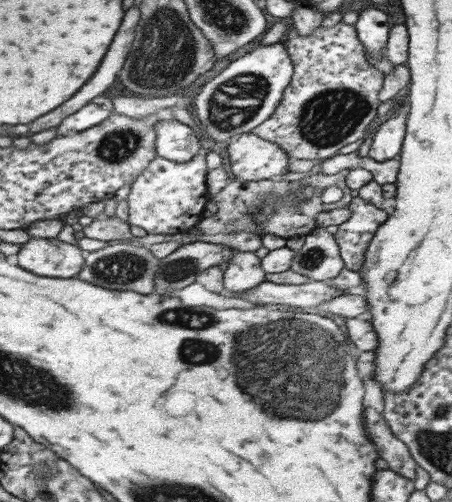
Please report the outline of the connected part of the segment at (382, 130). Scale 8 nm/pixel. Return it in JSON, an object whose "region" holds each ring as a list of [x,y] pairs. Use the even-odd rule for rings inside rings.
{"region":[[[402,94],[391,112],[377,121],[376,132],[372,137],[367,156],[374,161],[381,162],[392,159],[399,154],[405,134],[404,109],[407,107],[406,98]]]}

